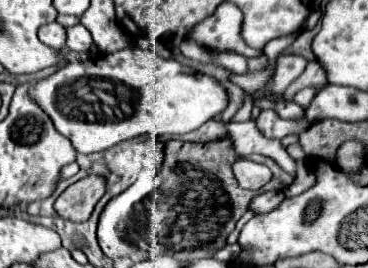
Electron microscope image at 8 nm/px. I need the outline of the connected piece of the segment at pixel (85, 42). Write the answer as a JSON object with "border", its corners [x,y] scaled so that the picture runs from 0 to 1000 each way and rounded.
{"border":[[[204,93],[193,108],[182,108],[182,175],[198,190],[236,190],[247,183],[253,146],[247,123],[226,101],[226,93]]]}

